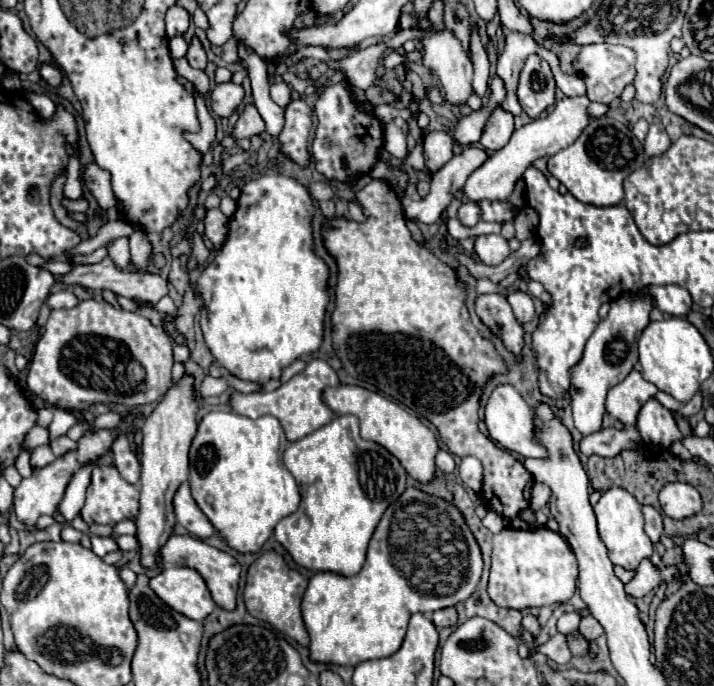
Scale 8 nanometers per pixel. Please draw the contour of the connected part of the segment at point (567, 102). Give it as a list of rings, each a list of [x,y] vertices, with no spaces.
[[[576,96],[576,98],[562,98],[556,102],[556,108],[546,116],[546,118],[536,118],[534,122],[522,126],[520,130],[514,130],[510,142],[500,150],[488,156],[488,160],[476,168],[470,178],[464,184],[464,194],[470,200],[508,200],[516,180],[524,174],[526,166],[530,166],[536,158],[542,156],[552,156],[556,152],[560,152],[562,148],[570,146],[580,132],[586,128],[586,124],[590,122],[590,116],[586,112],[586,106],[590,104],[590,100],[586,96]]]

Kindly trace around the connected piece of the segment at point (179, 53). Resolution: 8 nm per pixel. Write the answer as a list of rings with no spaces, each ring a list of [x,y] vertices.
[[[182,36],[169,39],[168,44],[172,59],[184,58],[186,56],[189,45]]]

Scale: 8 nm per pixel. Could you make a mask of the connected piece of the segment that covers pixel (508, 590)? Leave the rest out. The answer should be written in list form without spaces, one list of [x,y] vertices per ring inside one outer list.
[[[504,528],[494,534],[492,568],[488,580],[488,596],[502,608],[542,608],[548,604],[564,604],[576,590],[578,566],[570,544],[558,532],[542,528],[514,530]]]

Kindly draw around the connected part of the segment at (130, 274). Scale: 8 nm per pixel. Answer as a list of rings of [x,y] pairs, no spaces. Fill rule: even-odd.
[[[106,256],[92,266],[74,266],[68,274],[60,276],[64,286],[82,286],[86,290],[112,290],[126,298],[142,298],[148,302],[160,302],[168,294],[168,282],[152,272],[120,270]]]

